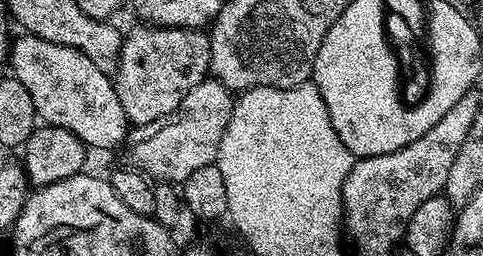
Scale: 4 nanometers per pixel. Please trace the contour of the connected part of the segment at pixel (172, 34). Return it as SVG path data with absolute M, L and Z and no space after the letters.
M137 25L133 32L124 36L121 62L115 74L115 86L119 105L123 105L123 113L133 127L142 127L151 121L159 121L159 117L167 117L175 109L181 107L183 97L195 89L202 79L210 74L211 45L208 34L204 30L191 27L155 27Z

